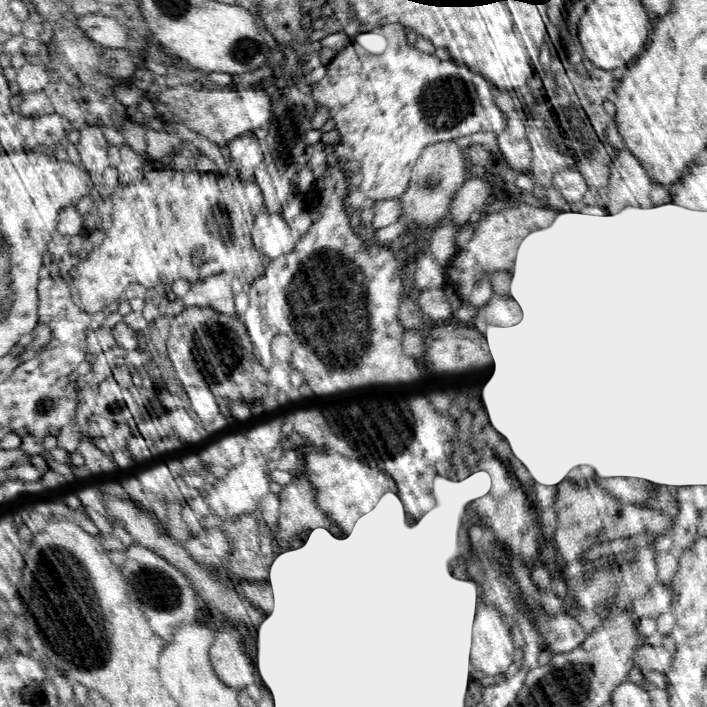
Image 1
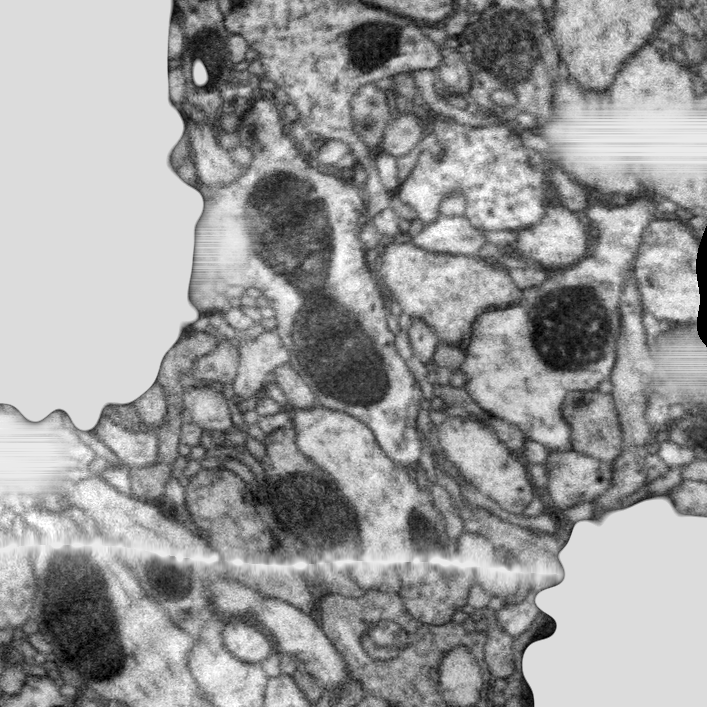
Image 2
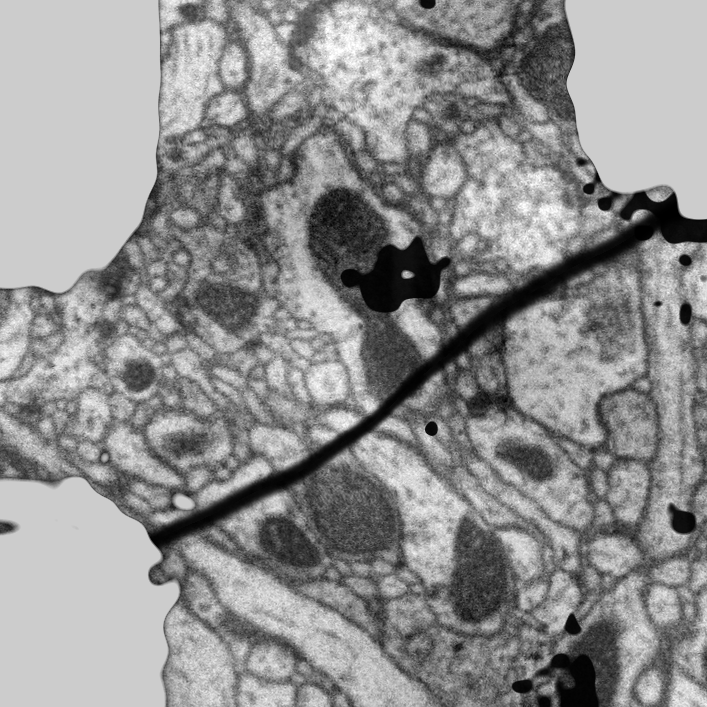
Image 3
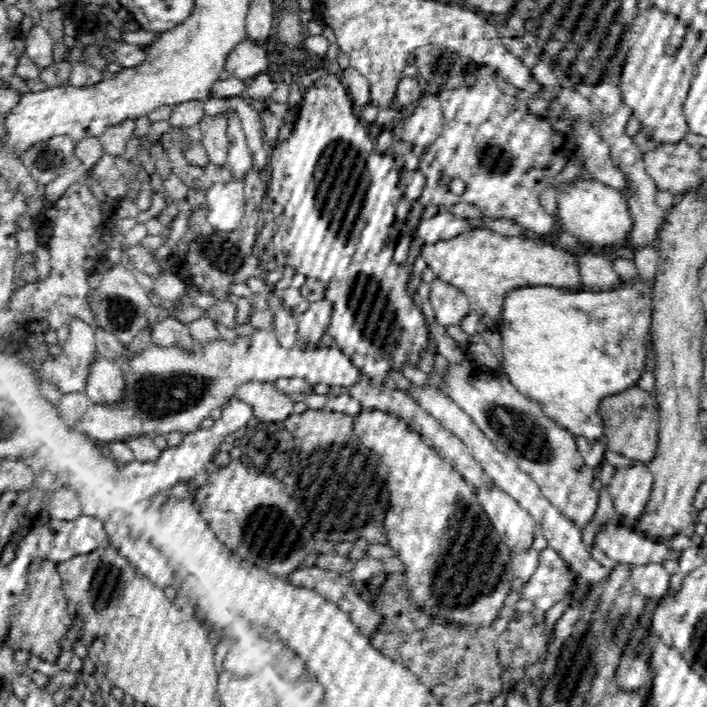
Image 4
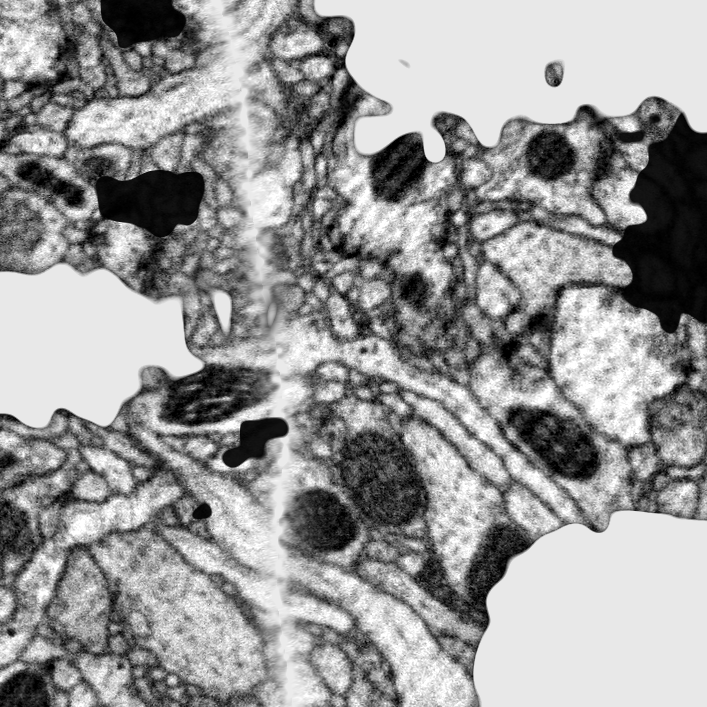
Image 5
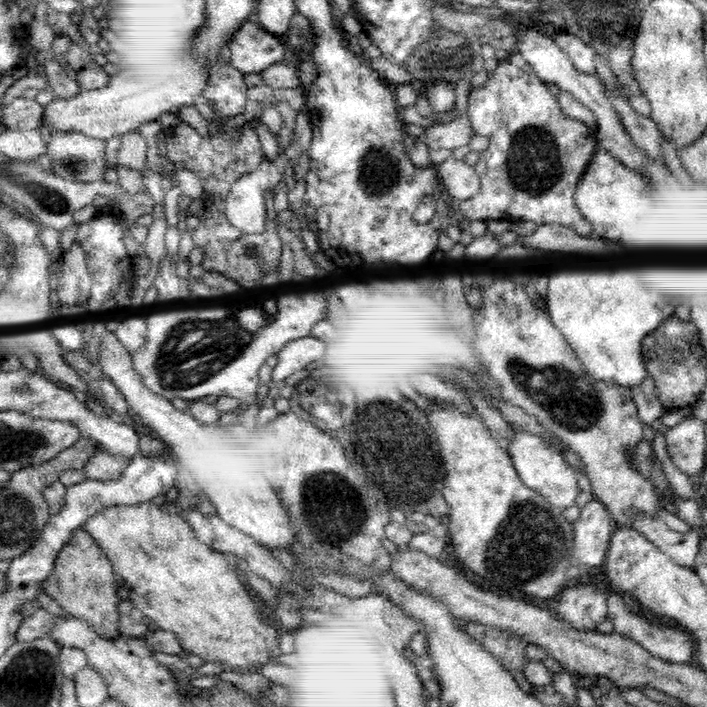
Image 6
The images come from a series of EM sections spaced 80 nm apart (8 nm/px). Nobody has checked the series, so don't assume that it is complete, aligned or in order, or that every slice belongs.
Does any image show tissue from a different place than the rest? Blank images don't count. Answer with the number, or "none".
none

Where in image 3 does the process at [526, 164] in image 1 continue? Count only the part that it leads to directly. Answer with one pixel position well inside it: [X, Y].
[529, 107]

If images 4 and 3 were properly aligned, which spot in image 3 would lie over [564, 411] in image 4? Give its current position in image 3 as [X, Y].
[562, 426]

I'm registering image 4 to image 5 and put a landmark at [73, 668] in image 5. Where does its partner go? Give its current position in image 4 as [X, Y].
[28, 686]

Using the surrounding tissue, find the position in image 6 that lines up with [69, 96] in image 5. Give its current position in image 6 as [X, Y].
[30, 86]

